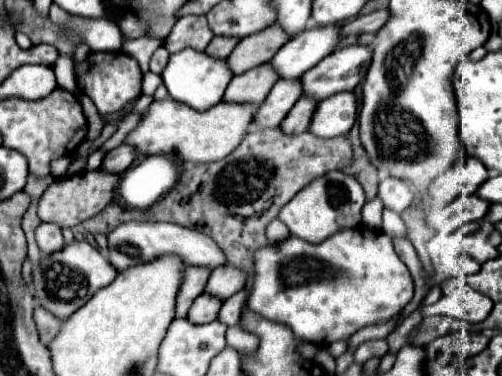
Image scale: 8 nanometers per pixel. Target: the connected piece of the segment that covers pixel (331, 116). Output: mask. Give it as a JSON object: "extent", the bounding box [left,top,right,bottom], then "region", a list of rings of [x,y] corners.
{"extent":[310,92,356,138],"region":[[[352,92],[334,94],[320,102],[312,114],[310,128],[312,134],[320,138],[336,138],[350,132],[356,120],[356,98]]]}

